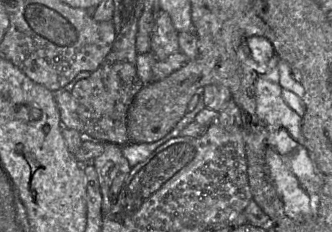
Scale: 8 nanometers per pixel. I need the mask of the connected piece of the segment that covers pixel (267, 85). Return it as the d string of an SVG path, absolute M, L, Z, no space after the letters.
M278 68L258 75L254 84L256 114L267 127L268 135L270 131L284 128L291 138L303 145L301 117L285 102L282 90Z

